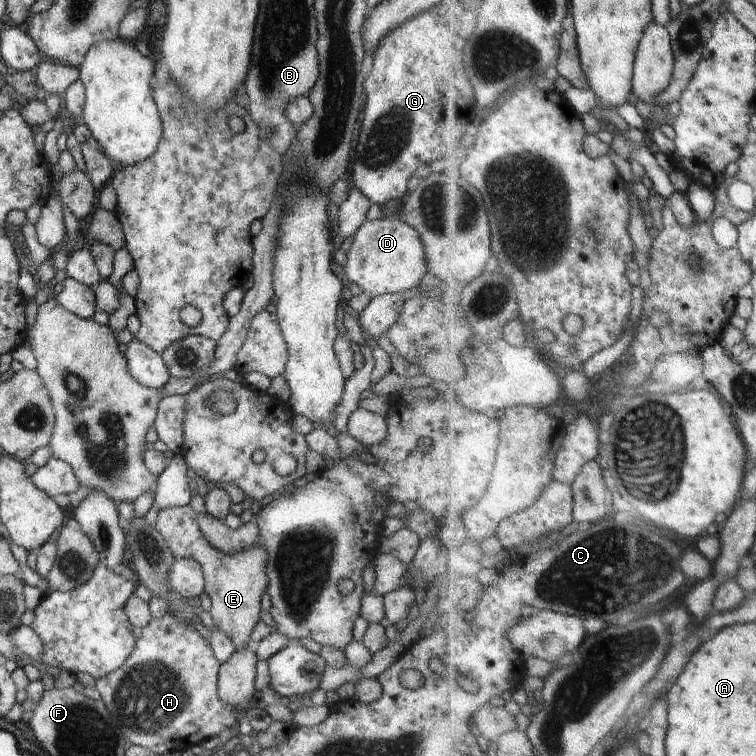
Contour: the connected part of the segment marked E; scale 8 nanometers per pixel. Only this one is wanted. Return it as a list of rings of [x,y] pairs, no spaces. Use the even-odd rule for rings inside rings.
[[[190,507],[160,509],[156,530],[164,537],[176,559],[194,559],[202,567],[205,576],[205,592],[212,602],[210,616],[215,628],[224,632],[239,651],[251,641],[250,635],[260,620],[260,601],[267,589],[267,552],[262,544],[245,551],[225,555],[216,550],[203,535],[197,523],[198,513]]]

